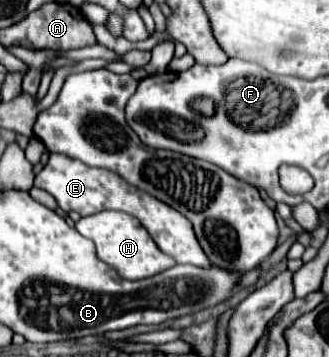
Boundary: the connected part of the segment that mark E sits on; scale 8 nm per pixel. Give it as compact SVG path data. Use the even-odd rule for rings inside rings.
M55 153L49 157L49 165L43 167L41 173L37 173L35 187L51 193L63 211L67 211L67 213L77 211L81 217L99 213L103 209L115 209L115 211L129 213L141 221L141 225L153 237L155 245L163 253L173 257L175 263L179 263L179 265L189 263L189 265L197 265L197 267L205 267L205 269L211 267L207 255L203 253L199 241L195 239L195 233L193 233L189 219L183 217L179 211L171 209L169 205L157 201L149 193L143 193L137 187L131 187L117 173L111 173L107 169L93 169L93 167L83 165L77 159L69 159L65 155Z

